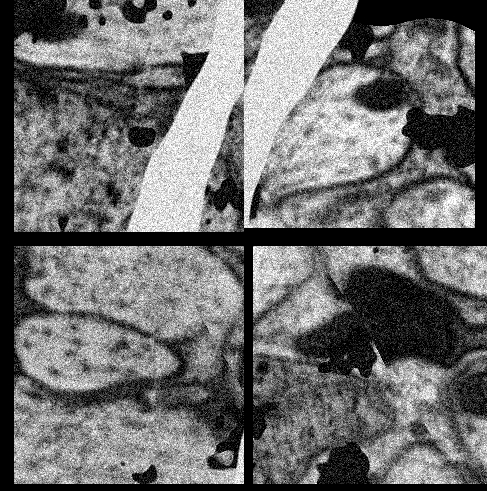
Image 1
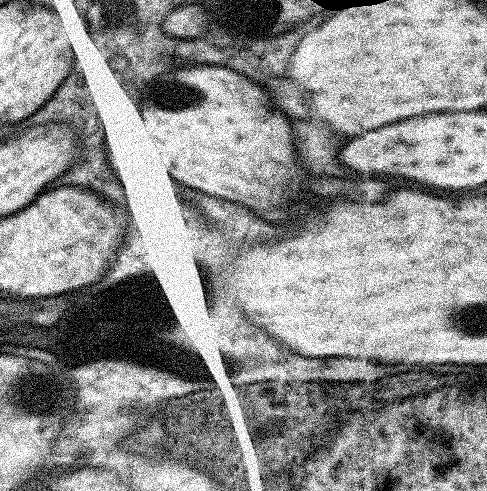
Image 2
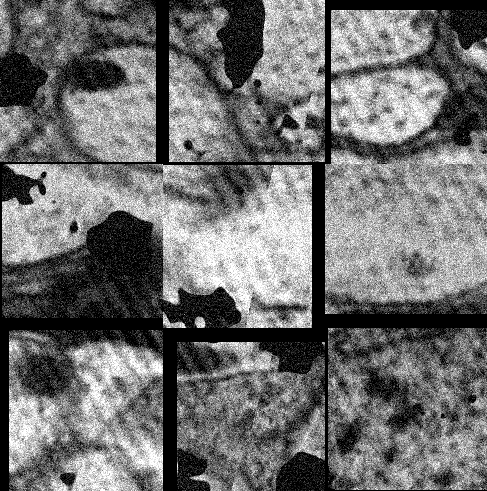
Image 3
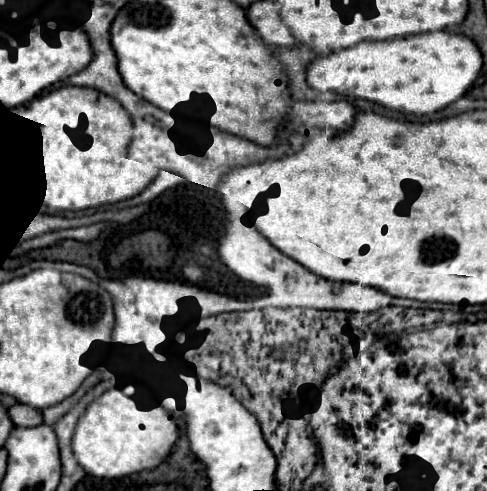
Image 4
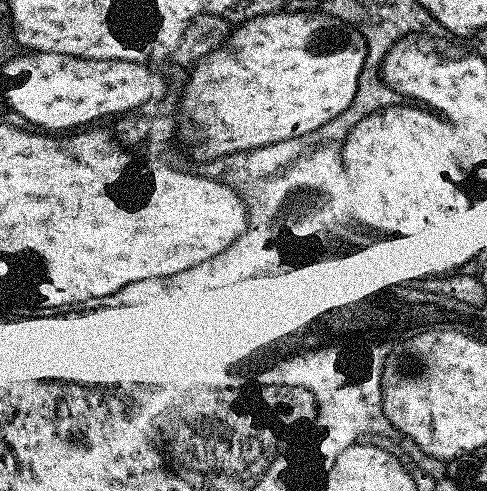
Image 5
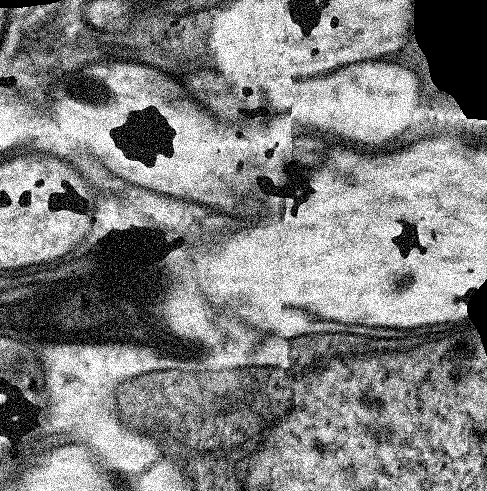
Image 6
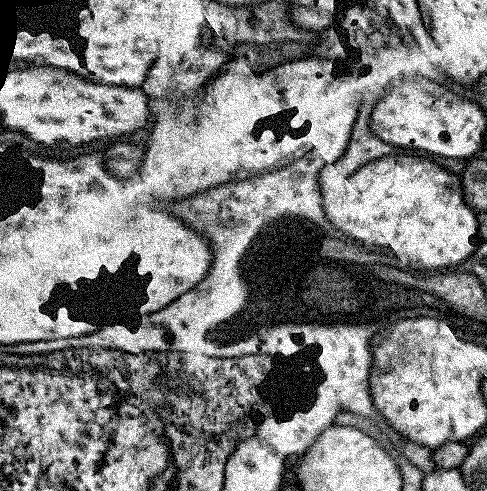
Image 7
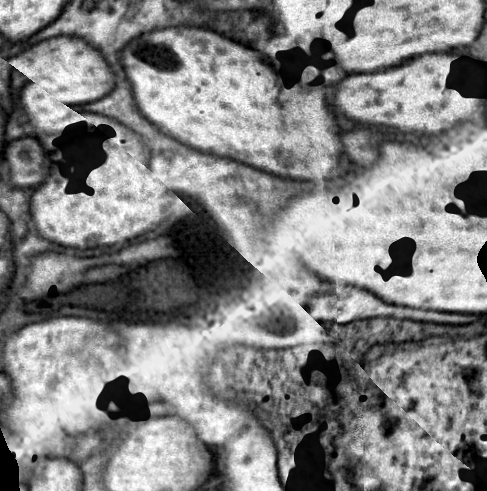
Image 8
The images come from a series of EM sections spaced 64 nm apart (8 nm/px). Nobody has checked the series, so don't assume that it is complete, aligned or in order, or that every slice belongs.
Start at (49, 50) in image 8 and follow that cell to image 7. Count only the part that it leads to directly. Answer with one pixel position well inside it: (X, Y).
(420, 115)

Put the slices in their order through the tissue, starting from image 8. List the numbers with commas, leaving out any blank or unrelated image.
8, 7, 6, 5, 4, 3, 2, 1

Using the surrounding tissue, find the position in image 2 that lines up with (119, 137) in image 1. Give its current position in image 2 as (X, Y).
(383, 431)

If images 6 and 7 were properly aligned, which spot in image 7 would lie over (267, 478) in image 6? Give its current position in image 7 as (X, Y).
(153, 462)

